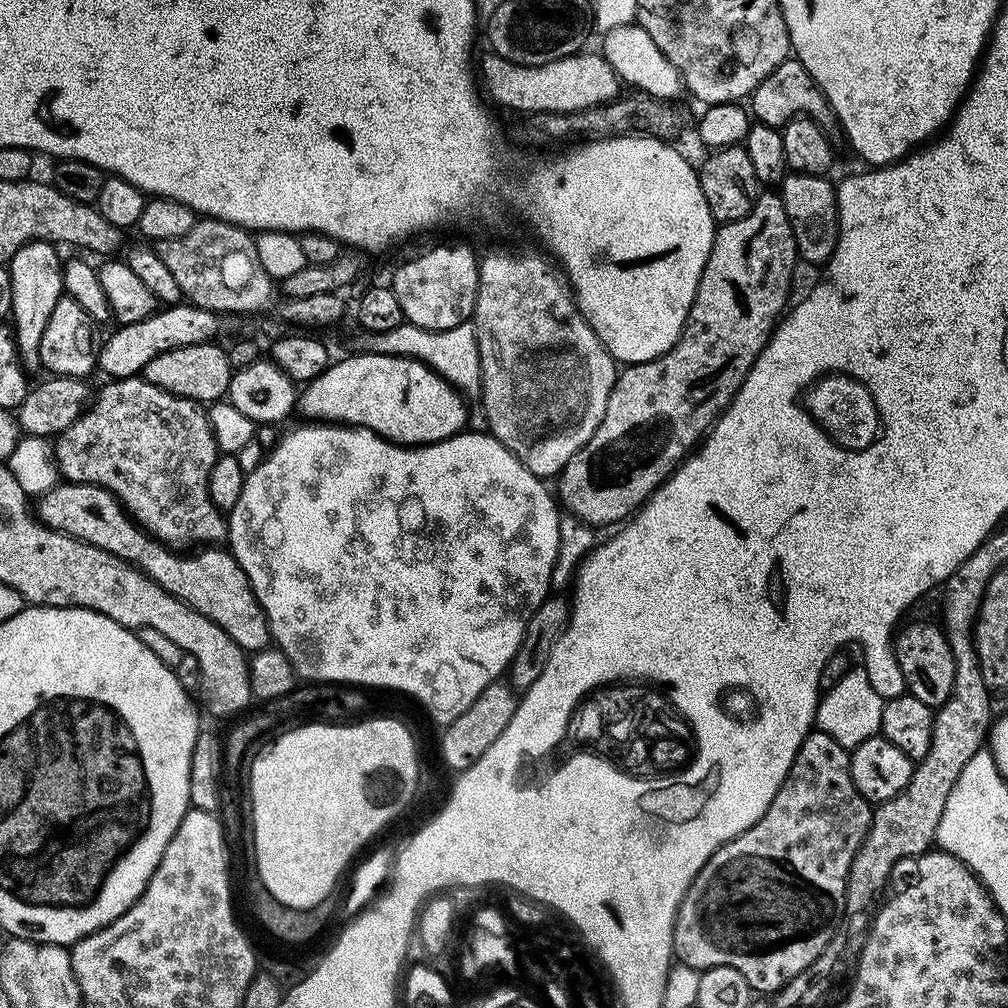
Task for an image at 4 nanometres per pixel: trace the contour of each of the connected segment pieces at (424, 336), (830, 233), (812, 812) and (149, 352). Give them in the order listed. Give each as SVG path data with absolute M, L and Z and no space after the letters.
M469 322L459 324L450 330L426 330L410 323L399 324L394 330L385 332L359 333L360 337L353 342L351 351L373 352L374 354L386 354L387 356L408 356L412 360L421 360L427 368L433 368L435 372L446 382L450 382L456 391L465 397L479 397L480 387L480 355L478 354L478 338L476 337L476 325Z
M801 172L785 175L778 186L778 195L790 218L790 230L794 230L794 242L799 259L808 264L827 265L832 259L840 237L840 219L836 205L836 184L828 176L811 176Z
M813 730L802 742L798 754L788 771L788 777L782 782L778 794L770 802L770 806L762 814L762 818L754 826L750 826L740 836L736 836L728 844L723 844L712 857L704 863L704 869L694 878L694 882L688 887L688 892L680 904L680 911L676 914L676 928L672 932L672 950L675 959L685 964L687 968L703 970L714 966L730 966L746 978L746 982L752 987L753 993L769 992L775 994L784 987L788 981L793 980L800 972L805 972L812 967L812 963L823 954L837 935L836 927L844 920L844 903L846 902L846 886L850 866L866 838L868 828L872 825L873 805L854 786L854 778L850 774L850 762L848 761L849 749L843 748L830 734L819 730Z
M187 302L164 306L142 322L119 325L116 333L98 348L98 368L112 380L124 380L128 376L140 376L150 358L166 354L171 348L181 348L191 344L204 344L217 339L222 328L223 317L216 312L197 308Z

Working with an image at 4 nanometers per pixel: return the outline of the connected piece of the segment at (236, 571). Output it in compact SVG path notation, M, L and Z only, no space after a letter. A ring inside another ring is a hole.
M58 482L43 496L39 497L35 505L35 515L47 528L53 528L59 532L65 532L67 536L73 536L75 540L81 540L87 544L98 546L110 554L114 554L120 560L126 560L129 564L140 569L141 572L153 580L158 586L162 586L174 598L186 602L198 614L206 614L210 622L218 622L234 642L243 648L245 653L260 652L273 643L272 631L268 629L268 619L264 608L258 602L242 566L232 557L231 551L220 546L204 546L199 550L192 550L185 554L180 550L173 550L167 544L161 544L153 540L143 528L139 527L135 520L129 516L128 511L120 505L114 494L110 494L102 486L97 484L74 484L71 482Z

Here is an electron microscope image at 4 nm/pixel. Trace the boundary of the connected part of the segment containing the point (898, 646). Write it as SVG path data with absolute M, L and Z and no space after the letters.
M939 623L907 624L899 629L894 640L898 676L904 679L908 687L905 689L918 698L918 702L926 702L928 708L938 709L951 698L954 690L954 654L950 650L950 642Z

